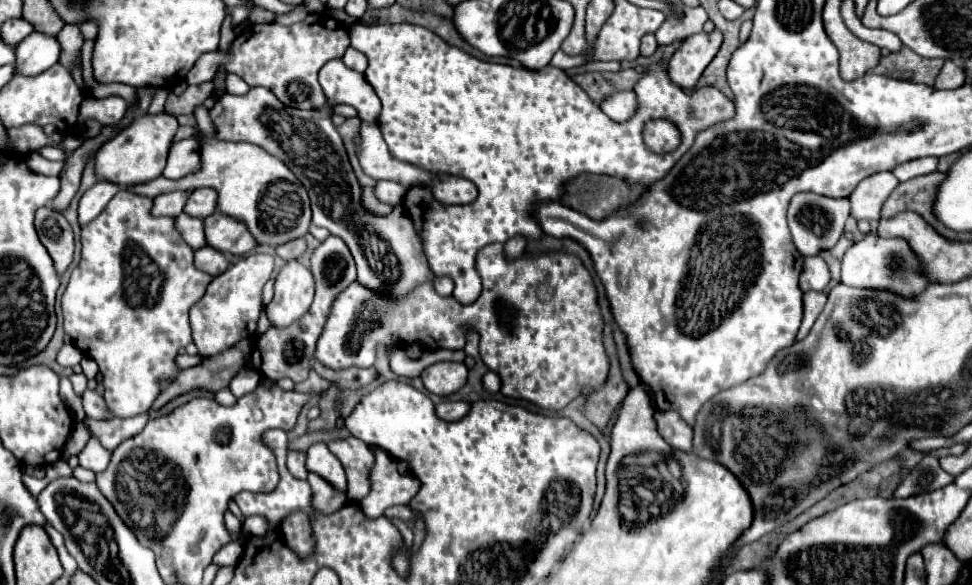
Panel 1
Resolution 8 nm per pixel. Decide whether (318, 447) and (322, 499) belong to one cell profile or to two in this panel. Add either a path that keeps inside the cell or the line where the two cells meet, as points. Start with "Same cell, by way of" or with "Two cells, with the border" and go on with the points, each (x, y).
Two cells, with the border (309, 472), (317, 473), (319, 476), (324, 477), (326, 481), (329, 481), (335, 488), (340, 489), (340, 491), (346, 491)

